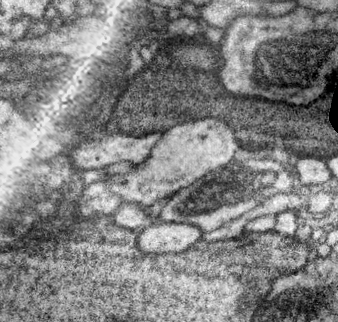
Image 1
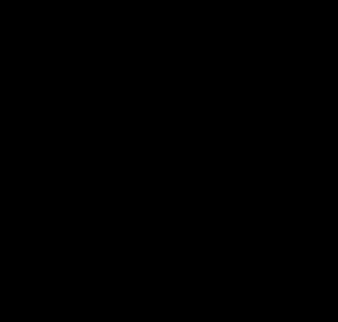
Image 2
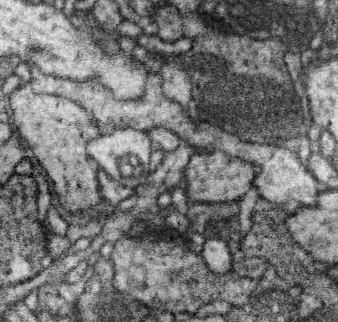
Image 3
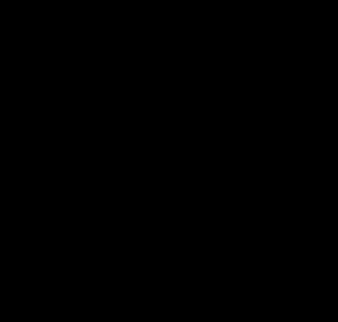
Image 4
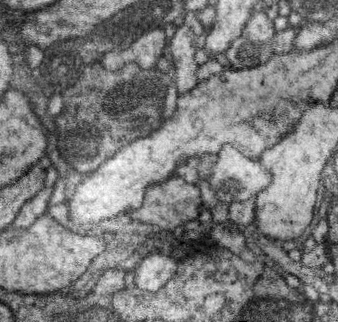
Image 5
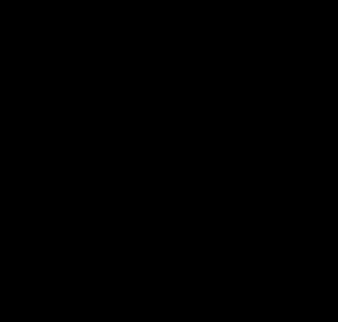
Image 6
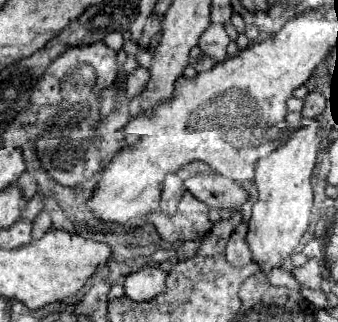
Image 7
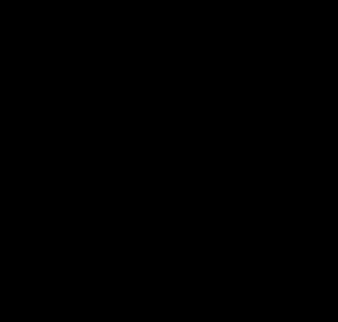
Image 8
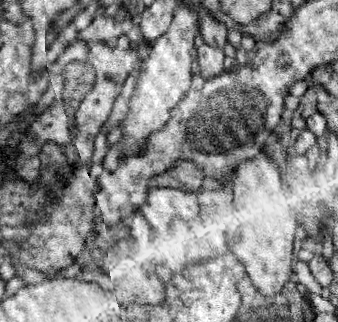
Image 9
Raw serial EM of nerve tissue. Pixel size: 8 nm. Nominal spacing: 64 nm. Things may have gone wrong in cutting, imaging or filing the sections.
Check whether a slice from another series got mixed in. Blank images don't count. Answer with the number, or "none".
1

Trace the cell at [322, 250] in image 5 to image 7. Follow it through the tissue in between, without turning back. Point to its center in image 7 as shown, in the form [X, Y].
[309, 276]

